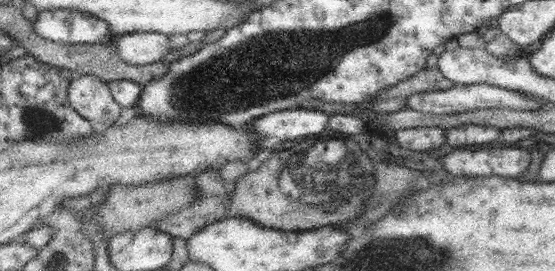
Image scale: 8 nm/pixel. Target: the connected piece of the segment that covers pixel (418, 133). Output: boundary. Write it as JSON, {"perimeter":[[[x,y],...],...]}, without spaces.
{"perimeter":[[[427,126],[398,129],[394,131],[393,141],[409,151],[429,151],[445,141],[444,129]]]}

